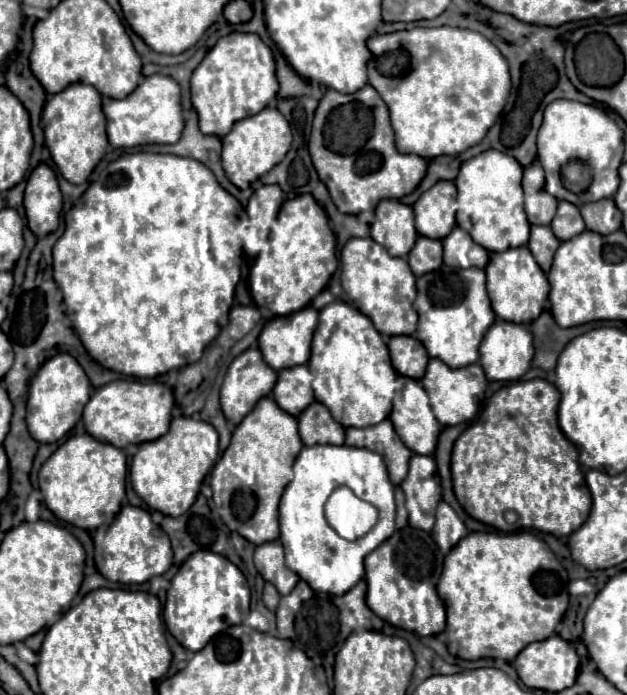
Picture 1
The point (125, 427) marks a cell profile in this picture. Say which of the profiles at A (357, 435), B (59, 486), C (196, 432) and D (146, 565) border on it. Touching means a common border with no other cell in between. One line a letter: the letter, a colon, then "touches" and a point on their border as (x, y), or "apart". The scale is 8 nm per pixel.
A: apart
B: touches (102, 440)
C: touches (161, 434)
D: apart

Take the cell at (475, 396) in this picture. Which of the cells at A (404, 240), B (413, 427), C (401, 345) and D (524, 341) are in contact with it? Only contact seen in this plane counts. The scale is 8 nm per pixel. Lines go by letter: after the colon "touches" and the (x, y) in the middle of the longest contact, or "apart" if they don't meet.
A: apart
B: touches (430, 403)
C: touches (426, 368)
D: touches (483, 370)

